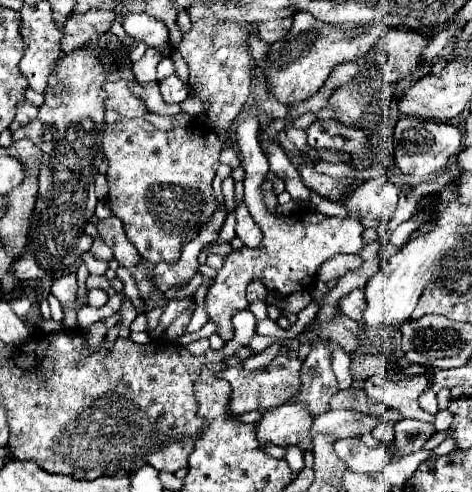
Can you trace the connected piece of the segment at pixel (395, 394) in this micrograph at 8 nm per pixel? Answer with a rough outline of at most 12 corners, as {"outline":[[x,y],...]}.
{"outline":[[423,377],[363,385],[371,405],[401,411],[403,417],[435,421],[421,411],[417,397],[427,387]]}

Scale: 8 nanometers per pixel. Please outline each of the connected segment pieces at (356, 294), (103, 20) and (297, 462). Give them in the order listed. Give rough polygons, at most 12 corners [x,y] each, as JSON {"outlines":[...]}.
{"outlines":[[[355,289],[339,301],[339,309],[361,323],[365,297]],[[111,9],[71,13],[61,49],[71,53],[109,31]],[[297,445],[285,449],[285,461],[299,473],[303,465],[303,455]]]}

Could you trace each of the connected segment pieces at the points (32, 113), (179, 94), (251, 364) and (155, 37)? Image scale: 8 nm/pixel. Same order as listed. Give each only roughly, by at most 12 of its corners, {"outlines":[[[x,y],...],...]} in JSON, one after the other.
{"outlines":[[[21,101],[17,105],[15,121],[11,131],[33,121],[39,113],[39,107]],[[177,75],[159,81],[167,103],[181,103],[189,97]],[[279,343],[267,347],[261,355],[251,355],[243,361],[249,371],[265,367],[279,355]],[[129,13],[123,27],[149,47],[169,41],[165,23],[147,13]]]}

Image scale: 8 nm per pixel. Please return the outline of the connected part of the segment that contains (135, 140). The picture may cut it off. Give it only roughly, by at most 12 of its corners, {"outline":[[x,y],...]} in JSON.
{"outline":[[105,125],[107,203],[151,263],[217,211],[209,131]]}

